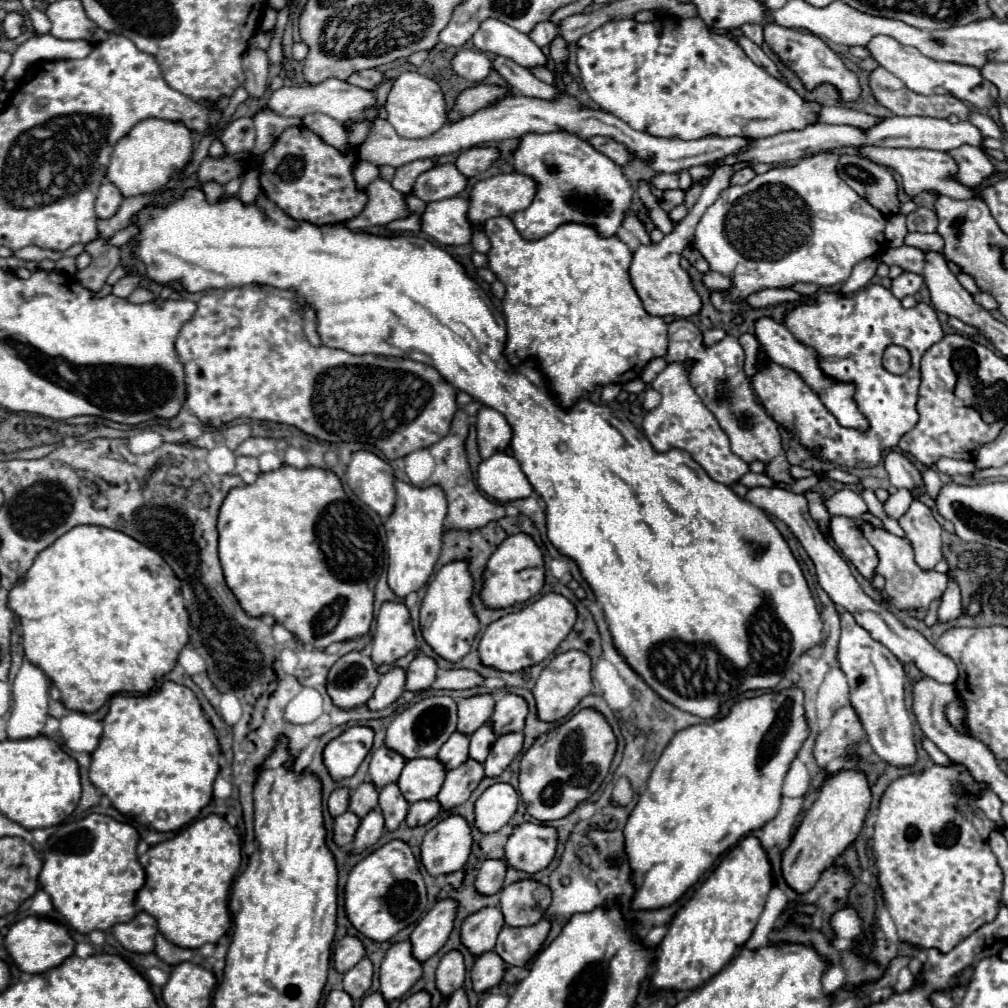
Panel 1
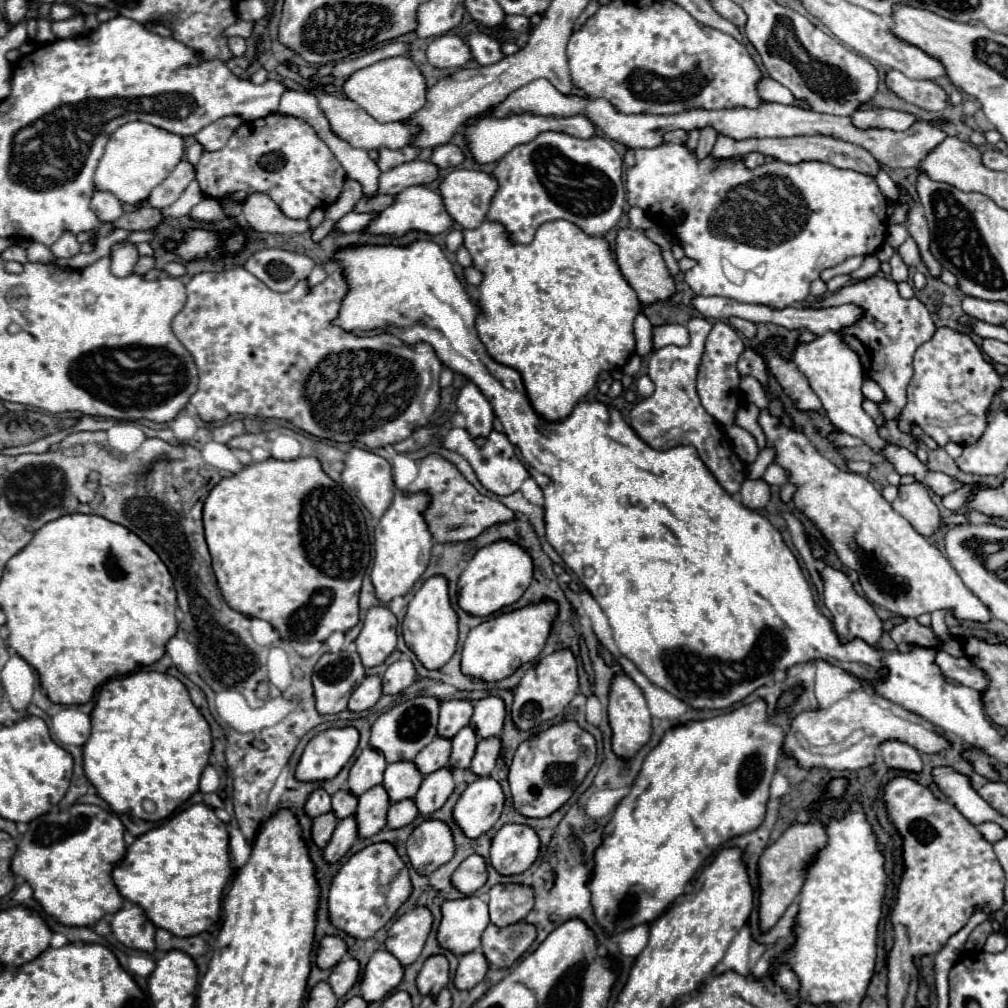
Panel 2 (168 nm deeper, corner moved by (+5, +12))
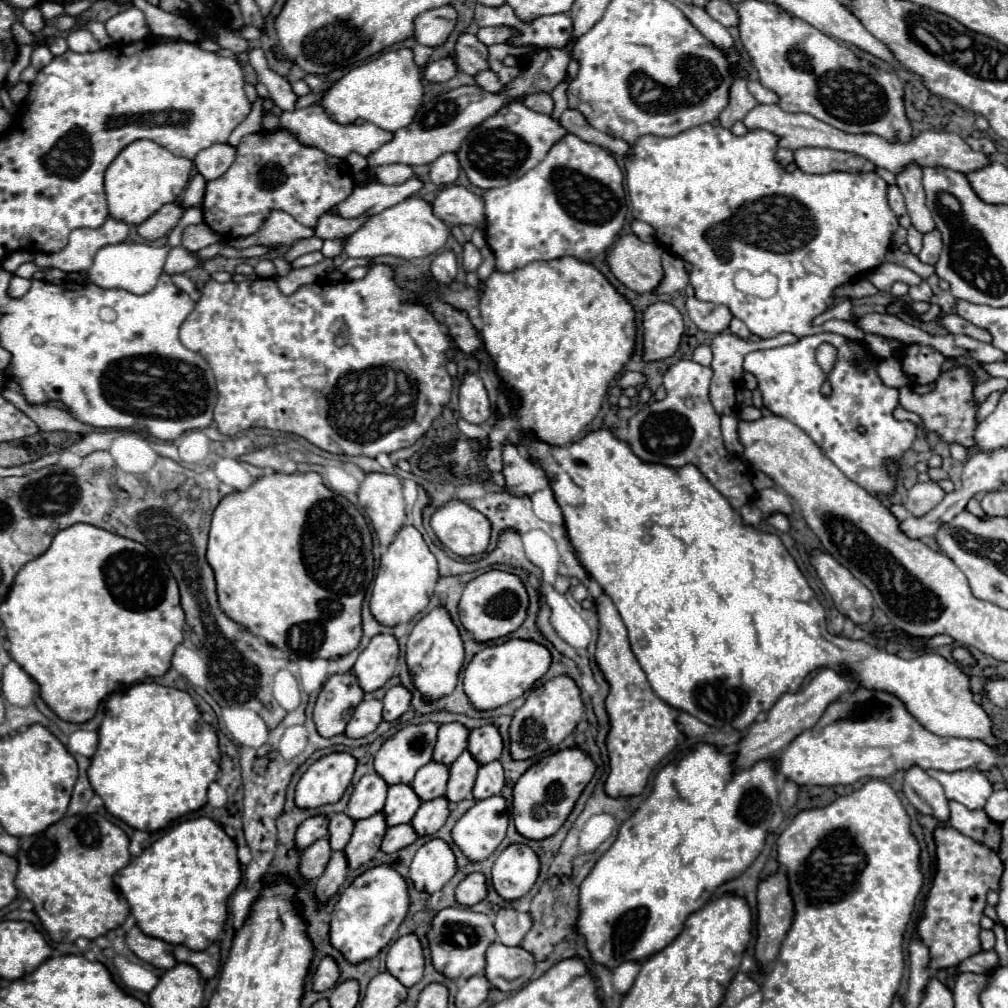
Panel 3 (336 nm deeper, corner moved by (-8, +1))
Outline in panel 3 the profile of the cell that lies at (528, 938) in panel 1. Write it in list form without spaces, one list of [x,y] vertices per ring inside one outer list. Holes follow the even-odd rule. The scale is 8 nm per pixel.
[[[496,941],[488,947],[486,957],[486,977],[500,991],[518,991],[532,979],[536,959],[522,947],[508,947]]]

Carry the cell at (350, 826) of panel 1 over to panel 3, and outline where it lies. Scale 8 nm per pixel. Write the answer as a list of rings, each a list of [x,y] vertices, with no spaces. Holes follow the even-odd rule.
[[[322,837],[318,839],[316,843],[312,843],[304,853],[302,853],[302,865],[300,865],[300,873],[306,877],[306,879],[318,879],[328,861],[330,861],[330,855],[332,855],[332,847],[330,847],[330,839],[328,837]]]

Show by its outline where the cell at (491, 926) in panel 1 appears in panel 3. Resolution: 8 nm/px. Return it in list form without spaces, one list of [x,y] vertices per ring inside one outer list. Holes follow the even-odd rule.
[[[448,907],[442,909],[428,931],[428,945],[432,955],[432,965],[450,979],[468,979],[478,975],[486,967],[486,949],[496,941],[494,921],[486,913],[474,913],[466,907]]]

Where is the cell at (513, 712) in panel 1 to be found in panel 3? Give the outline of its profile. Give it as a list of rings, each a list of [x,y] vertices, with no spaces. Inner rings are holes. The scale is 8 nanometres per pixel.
[[[488,723],[478,729],[472,729],[468,737],[468,751],[476,757],[476,761],[480,761],[482,765],[496,761],[502,749],[504,749],[504,741],[496,725]]]

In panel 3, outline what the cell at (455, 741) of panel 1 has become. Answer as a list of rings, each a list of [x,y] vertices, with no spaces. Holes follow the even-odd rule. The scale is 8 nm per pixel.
[[[430,761],[428,765],[424,765],[412,781],[412,789],[422,801],[442,797],[446,785],[448,785],[448,765],[438,761]]]

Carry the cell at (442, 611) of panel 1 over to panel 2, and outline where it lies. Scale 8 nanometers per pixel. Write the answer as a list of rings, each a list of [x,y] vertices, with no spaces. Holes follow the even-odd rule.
[[[443,576],[429,578],[421,590],[411,598],[407,614],[401,624],[403,640],[427,670],[443,668],[457,650],[457,614],[451,608],[447,594],[447,580]]]

